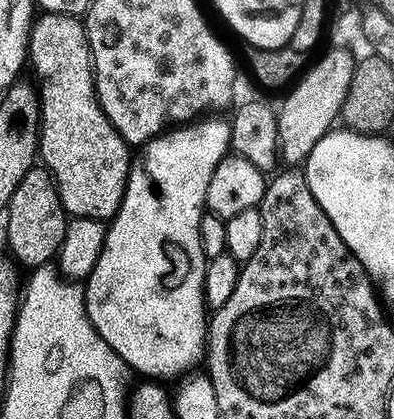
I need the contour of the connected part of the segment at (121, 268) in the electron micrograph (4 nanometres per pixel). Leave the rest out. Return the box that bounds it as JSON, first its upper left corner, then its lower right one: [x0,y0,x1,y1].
[83,118,231,382]

